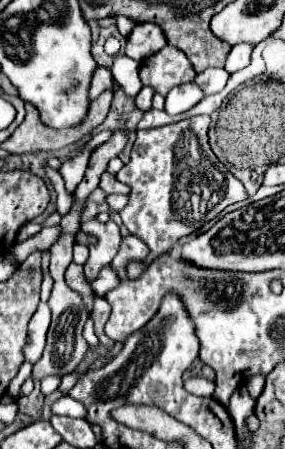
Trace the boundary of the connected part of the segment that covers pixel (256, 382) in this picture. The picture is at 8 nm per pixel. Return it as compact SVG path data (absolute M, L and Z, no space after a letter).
M253 376L251 380L247 380L247 392L251 394L251 398L257 398L265 386L265 376Z

